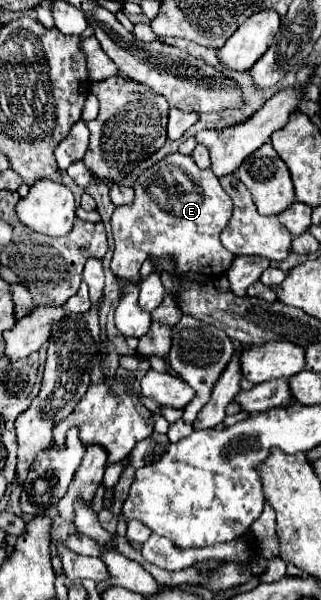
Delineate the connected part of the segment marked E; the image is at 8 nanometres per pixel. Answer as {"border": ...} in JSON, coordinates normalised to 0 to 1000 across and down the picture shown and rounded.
{"border":[[[536,255],[455,282],[417,308],[417,338],[361,345],[349,388],[361,402],[349,455],[417,475],[436,472],[436,445],[467,428],[530,432],[555,458],[604,452],[648,462],[698,458],[729,425],[685,408],[685,388],[723,358],[723,332],[660,285],[629,285],[579,258]]]}

